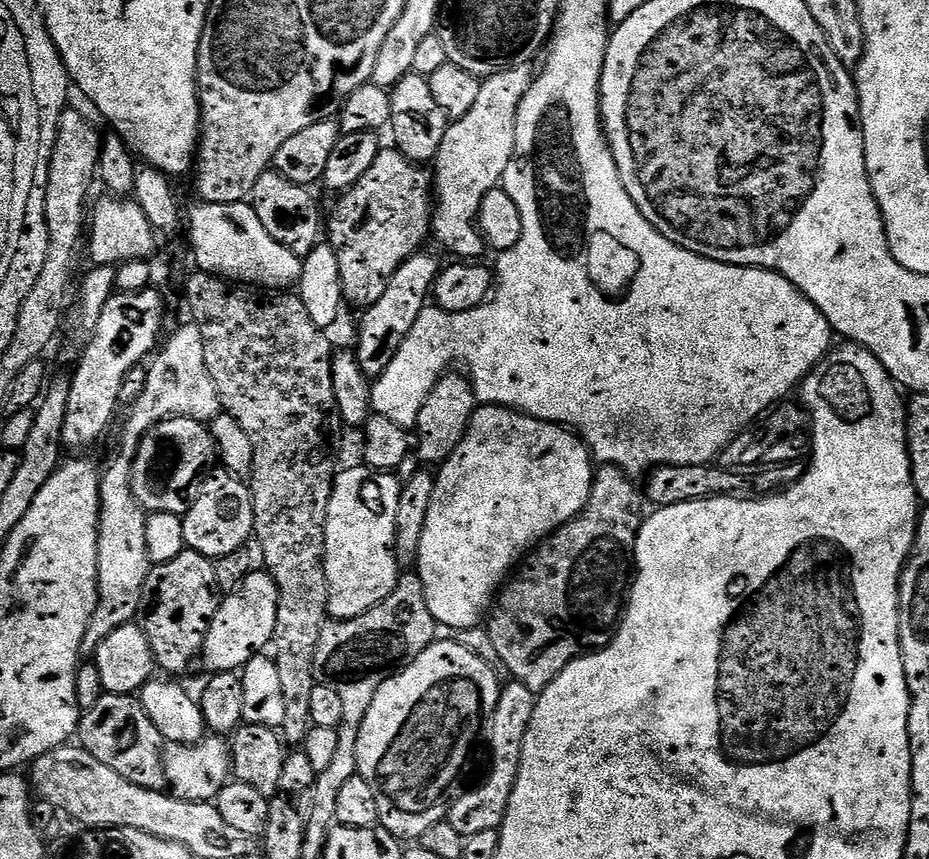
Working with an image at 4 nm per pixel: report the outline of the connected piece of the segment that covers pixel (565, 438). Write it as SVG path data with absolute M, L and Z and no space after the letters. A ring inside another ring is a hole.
M489 404L477 407L462 442L456 447L456 452L450 454L439 467L435 478L434 494L430 498L430 510L426 512L426 526L422 530L418 553L418 561L420 560L418 575L424 587L424 601L437 625L444 627L445 624L448 628L472 628L480 619L480 623L485 619L502 585L509 579L513 569L521 563L522 557L531 552L537 544L547 540L552 533L557 532L563 524L570 523L586 506L594 479L594 461L592 453L588 451L588 445L575 431L565 428L564 425L539 420L524 412L517 412L515 408L499 408L497 404Z

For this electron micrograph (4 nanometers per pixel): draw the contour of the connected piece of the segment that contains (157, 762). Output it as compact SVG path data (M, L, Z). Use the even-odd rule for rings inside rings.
M100 694L92 704L92 709L80 717L78 744L102 766L110 766L114 774L122 774L126 782L142 786L155 792L165 791L164 783L164 745L166 741L158 734L158 726L150 722L146 710L135 695Z

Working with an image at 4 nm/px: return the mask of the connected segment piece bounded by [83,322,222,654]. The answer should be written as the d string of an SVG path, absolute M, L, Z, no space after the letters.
M185 322L173 334L172 340L176 343L176 352L174 349L168 348L165 352L160 350L155 353L148 368L146 386L139 398L130 405L129 412L132 413L129 414L128 421L124 424L124 432L128 437L125 438L124 445L120 448L120 457L109 466L108 472L106 468L106 471L100 477L100 533L98 534L98 587L100 597L98 598L98 606L90 618L90 626L86 630L86 638L84 639L83 651L88 654L95 653L101 642L114 630L118 630L118 626L133 623L142 608L144 583L150 571L148 555L146 554L146 513L132 493L132 463L136 457L136 451L140 449L140 437L145 436L155 424L161 424L164 420L172 419L173 416L211 422L222 412L218 390L210 378L210 370L206 370L202 330L198 330L196 324Z

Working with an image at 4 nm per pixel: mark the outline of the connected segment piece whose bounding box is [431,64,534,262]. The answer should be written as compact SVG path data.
M532 64L514 66L510 70L502 70L502 74L494 74L487 77L481 83L478 90L478 99L474 106L466 110L462 118L452 120L446 130L446 138L442 138L442 146L438 150L434 161L434 207L432 209L431 235L444 248L460 248L465 261L472 262L483 252L486 245L483 236L477 228L477 220L482 206L482 198L490 194L492 188L497 187L503 181L506 166L510 166L510 158L514 154L516 145L516 119L518 118L518 106L526 94L526 90L532 85L534 68Z

